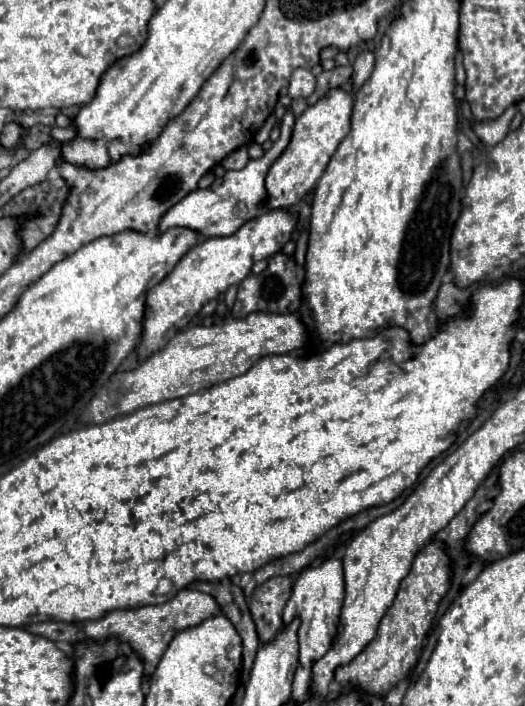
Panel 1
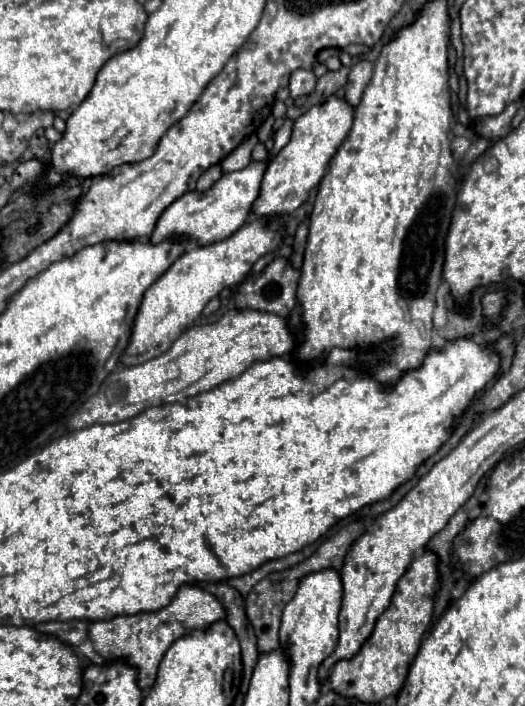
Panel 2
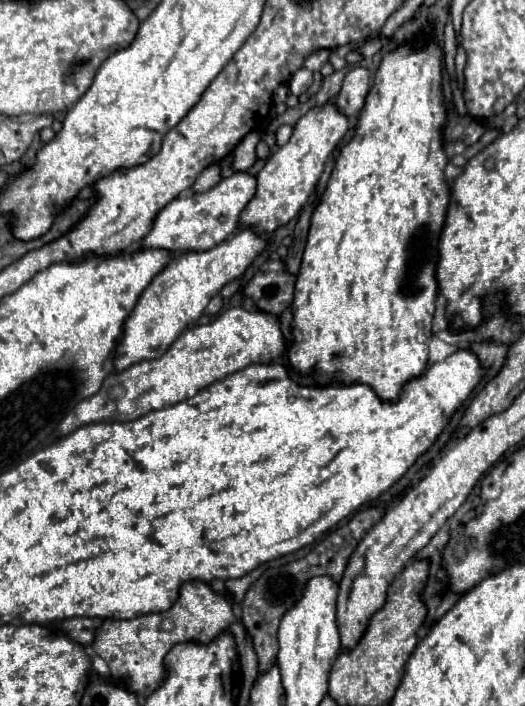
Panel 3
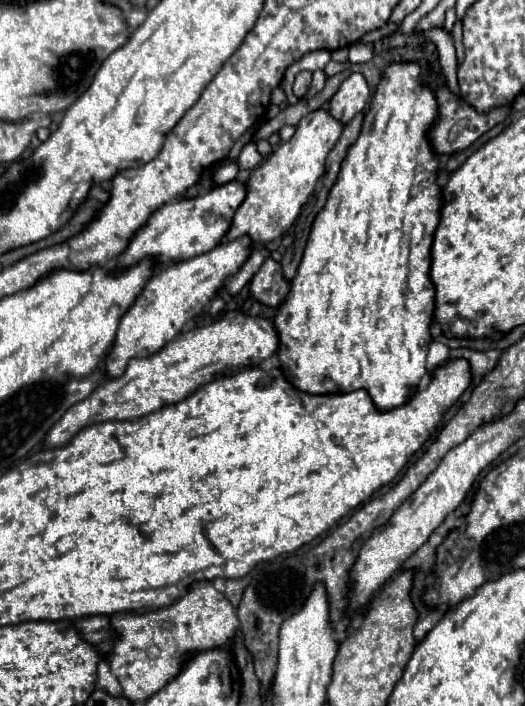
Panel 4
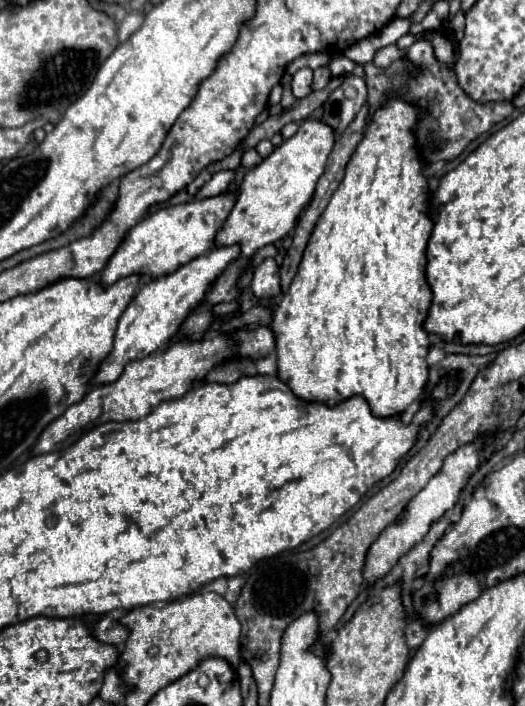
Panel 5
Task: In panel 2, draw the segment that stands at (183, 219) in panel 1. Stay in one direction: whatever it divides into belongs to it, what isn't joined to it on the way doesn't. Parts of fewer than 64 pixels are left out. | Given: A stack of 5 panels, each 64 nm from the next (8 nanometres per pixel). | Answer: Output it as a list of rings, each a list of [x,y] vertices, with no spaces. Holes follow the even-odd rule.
[[[286,118],[284,124],[276,130],[274,148],[270,150],[270,156],[266,160],[250,162],[244,170],[224,174],[206,192],[188,192],[188,194],[180,196],[174,204],[170,204],[164,210],[150,240],[162,242],[166,238],[172,238],[174,234],[186,234],[190,240],[198,240],[198,244],[204,246],[204,244],[212,244],[212,242],[218,242],[218,240],[232,236],[252,216],[252,204],[260,196],[260,184],[262,184],[262,176],[266,172],[266,166],[268,166],[270,158],[274,158],[288,144],[290,134],[292,134],[292,120]]]

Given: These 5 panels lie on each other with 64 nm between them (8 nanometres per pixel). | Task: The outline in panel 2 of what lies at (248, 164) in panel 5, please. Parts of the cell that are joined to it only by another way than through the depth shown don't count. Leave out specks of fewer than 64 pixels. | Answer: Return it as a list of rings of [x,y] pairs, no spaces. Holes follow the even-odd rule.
[[[252,134],[250,138],[246,138],[232,154],[228,154],[228,156],[220,162],[222,172],[234,172],[234,170],[246,168],[246,166],[252,162],[252,160],[250,160],[250,152],[252,152],[252,148],[256,146],[256,142],[258,142],[256,134]]]

